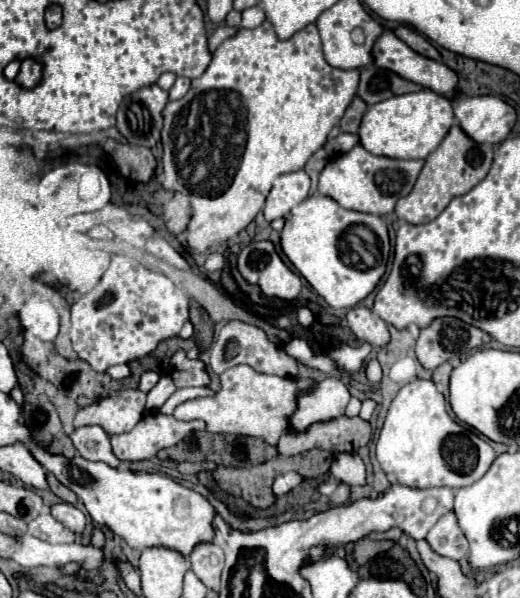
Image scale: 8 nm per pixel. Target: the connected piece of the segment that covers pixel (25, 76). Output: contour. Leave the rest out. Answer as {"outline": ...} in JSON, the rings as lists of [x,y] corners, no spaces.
{"outline":[[[28,59],[22,63],[20,67],[20,73],[16,77],[16,83],[20,83],[22,87],[32,87],[40,81],[40,63]]]}

